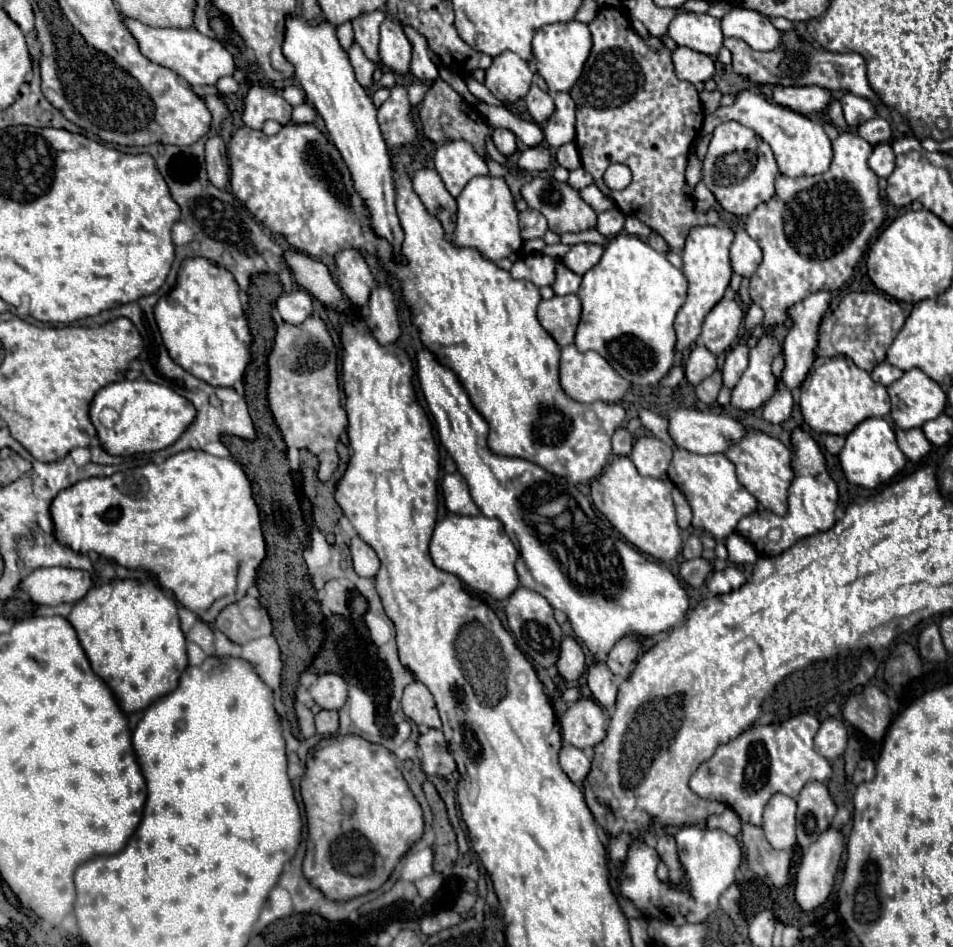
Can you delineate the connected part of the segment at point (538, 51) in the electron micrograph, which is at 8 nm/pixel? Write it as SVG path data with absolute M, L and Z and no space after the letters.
M567 21L567 23L551 23L543 25L535 31L533 37L533 65L537 73L549 85L549 93L569 91L571 85L579 79L583 71L583 61L587 61L587 53L591 51L591 33L585 23L581 21Z

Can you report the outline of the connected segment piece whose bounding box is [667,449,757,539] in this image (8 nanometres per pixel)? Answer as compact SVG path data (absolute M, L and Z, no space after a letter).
M675 449L667 475L687 497L693 509L693 527L711 533L715 539L725 539L731 535L739 523L739 517L745 517L757 509L757 499L743 489L743 485L739 485L735 477L735 465L731 465L723 453L697 455L685 449Z

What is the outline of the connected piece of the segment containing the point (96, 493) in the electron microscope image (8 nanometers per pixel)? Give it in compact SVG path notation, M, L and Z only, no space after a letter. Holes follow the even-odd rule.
M202 407L195 409L198 414L194 419L196 422L187 427L190 430L185 430L173 446L157 452L162 458L161 465L147 463L129 471L113 473L111 477L91 477L79 481L53 499L51 517L57 539L73 551L95 551L129 569L149 569L149 573L157 577L159 585L169 589L183 607L195 613L205 613L217 599L235 595L239 563L251 557L263 561L265 539L251 481L221 439L207 443L207 407L205 410L201 410ZM159 553L167 559L165 567L157 561Z

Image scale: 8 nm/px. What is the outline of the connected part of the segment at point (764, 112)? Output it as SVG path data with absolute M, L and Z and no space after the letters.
M745 89L735 97L735 103L731 107L719 107L715 113L705 117L703 133L711 133L719 123L725 121L739 121L741 125L753 129L771 149L775 155L775 161L779 165L779 171L787 177L801 177L801 175L819 175L825 173L831 165L833 153L831 153L831 141L825 135L823 127L805 115L791 111L787 107L781 107L763 95L759 95L753 89Z

